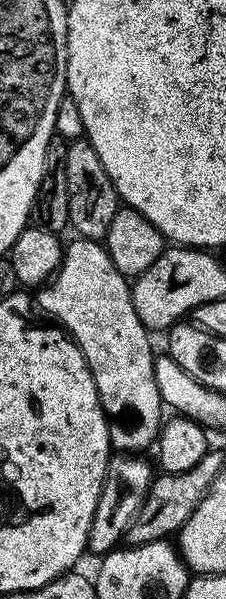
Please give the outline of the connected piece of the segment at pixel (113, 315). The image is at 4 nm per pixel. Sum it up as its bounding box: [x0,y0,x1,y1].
[34,239,162,454]

